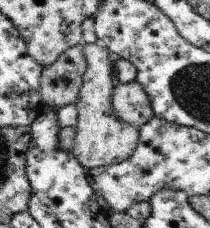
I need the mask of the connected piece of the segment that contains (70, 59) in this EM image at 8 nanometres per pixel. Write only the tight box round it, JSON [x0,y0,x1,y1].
[38,44,86,112]

